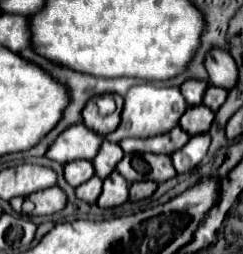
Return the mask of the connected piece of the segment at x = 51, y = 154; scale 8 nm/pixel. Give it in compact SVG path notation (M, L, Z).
M75 123L67 127L53 145L47 149L47 157L57 163L69 163L75 159L93 159L101 147L103 137L87 129L83 123Z

